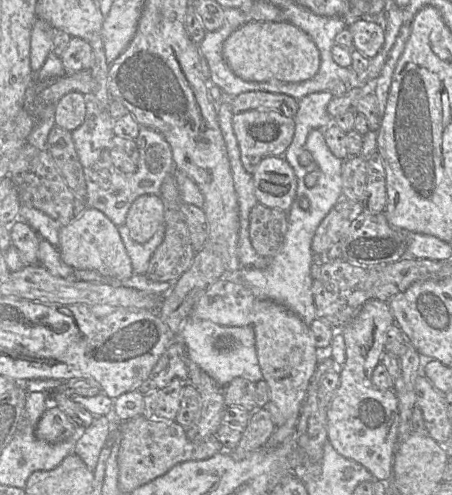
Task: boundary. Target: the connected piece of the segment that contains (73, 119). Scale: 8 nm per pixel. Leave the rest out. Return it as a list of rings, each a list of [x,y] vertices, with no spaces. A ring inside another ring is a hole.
[[[72,91],[63,95],[54,106],[55,124],[72,131],[84,121],[86,112],[86,96]]]

